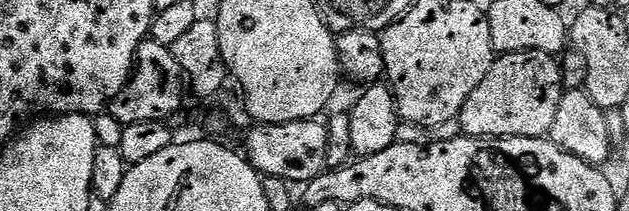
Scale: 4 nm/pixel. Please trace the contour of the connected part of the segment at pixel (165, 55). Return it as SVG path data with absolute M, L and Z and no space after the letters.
M147 38L138 48L136 63L130 73L130 81L116 94L108 112L123 125L136 122L167 121L169 116L184 108L182 95L187 95L188 85L180 62L176 62L173 51L160 42Z

